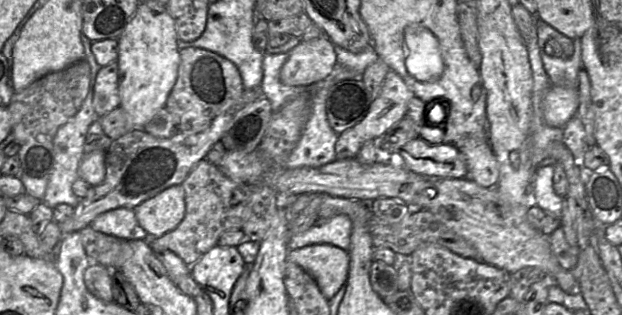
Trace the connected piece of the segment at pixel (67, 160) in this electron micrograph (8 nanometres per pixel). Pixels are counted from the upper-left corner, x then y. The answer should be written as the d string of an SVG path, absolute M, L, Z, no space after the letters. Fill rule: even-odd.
M83 33L81 40L85 50L85 61L88 62L90 66L90 83L86 98L84 99L80 110L76 115L71 118L66 124L61 126L53 139L53 149L54 149L54 165L52 171L48 177L48 184L45 191L44 198L42 202L49 206L51 209L55 208L59 204L68 204L75 208L79 201L73 190L72 185L74 181L79 178L78 169L82 158L84 157L84 143L86 133L93 121L99 119L93 109L93 91L95 80L100 66L97 64L95 57L92 53L92 41L89 40Z

